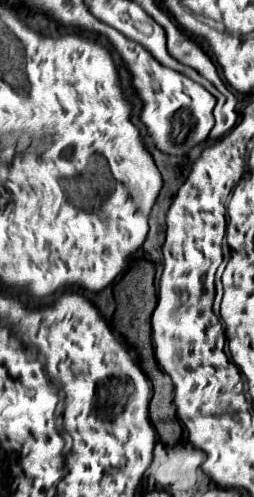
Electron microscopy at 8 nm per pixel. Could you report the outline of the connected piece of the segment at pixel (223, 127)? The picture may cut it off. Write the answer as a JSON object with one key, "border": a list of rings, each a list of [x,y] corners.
{"border":[[[216,97],[218,99],[218,103],[216,103],[216,111],[214,111],[214,117],[216,117],[216,125],[214,125],[214,129],[216,129],[216,133],[210,133],[210,137],[214,139],[218,139],[218,137],[222,137],[224,133],[228,133],[232,127],[234,127],[234,123],[236,123],[236,117],[238,115],[234,115],[232,119],[226,119],[224,117],[224,113],[222,113],[222,107],[224,107],[224,97]]]}

